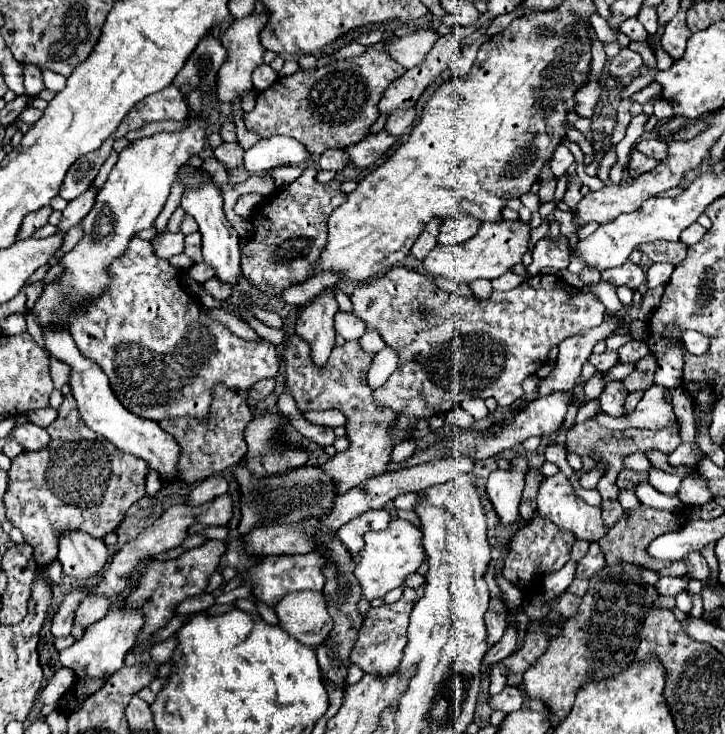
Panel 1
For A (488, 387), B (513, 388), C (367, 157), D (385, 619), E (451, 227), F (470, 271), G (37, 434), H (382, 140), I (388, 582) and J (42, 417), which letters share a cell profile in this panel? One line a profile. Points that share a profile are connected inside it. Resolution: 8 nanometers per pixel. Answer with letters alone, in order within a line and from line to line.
A B
C H
D
E
F
G
I
J

